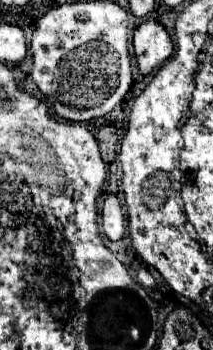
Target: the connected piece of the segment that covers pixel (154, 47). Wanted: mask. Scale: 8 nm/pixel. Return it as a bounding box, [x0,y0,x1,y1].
[135,19,173,75]

